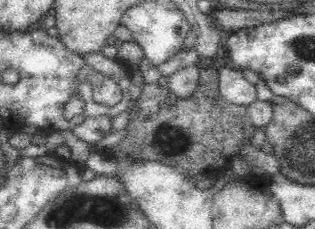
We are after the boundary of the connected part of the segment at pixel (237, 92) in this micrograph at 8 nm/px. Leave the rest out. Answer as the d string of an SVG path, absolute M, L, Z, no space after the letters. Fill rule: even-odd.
M219 68L219 96L233 106L249 106L257 102L257 88L243 78L243 70Z

